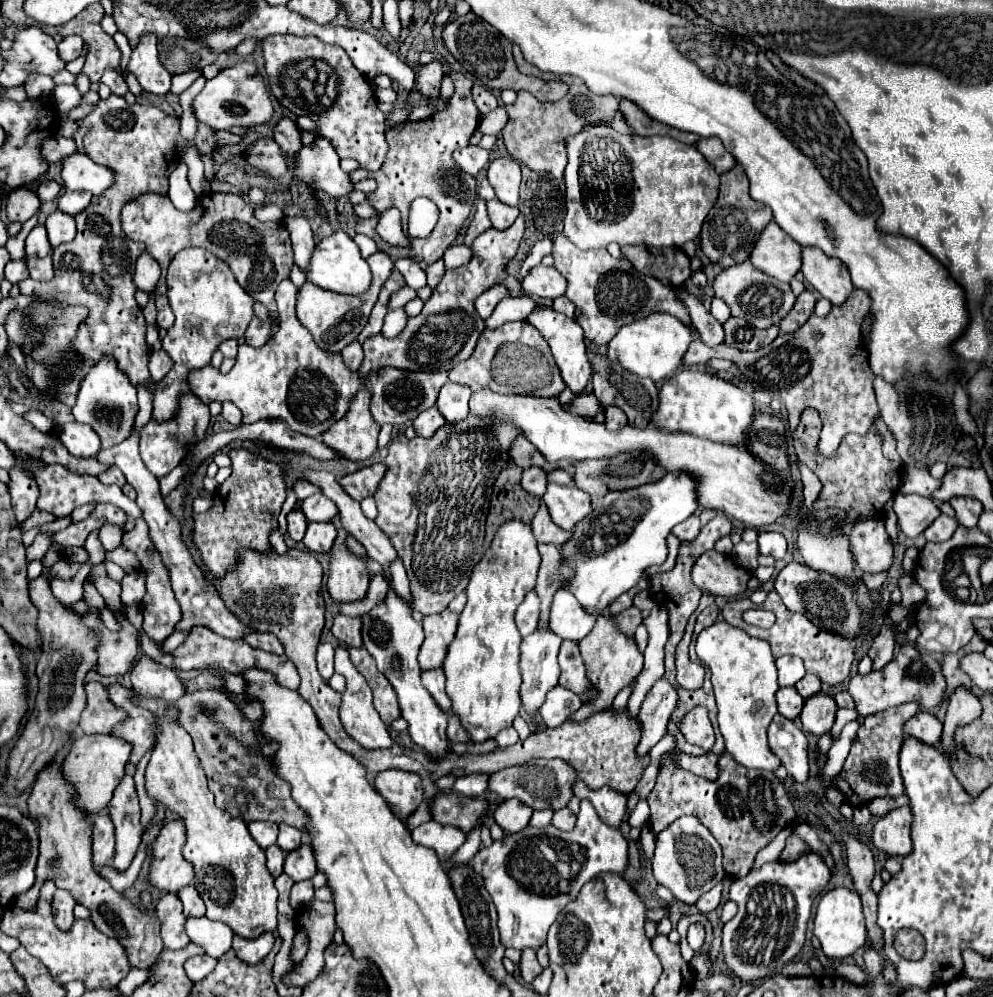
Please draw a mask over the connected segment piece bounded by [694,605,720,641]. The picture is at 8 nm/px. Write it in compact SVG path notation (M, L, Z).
M710 605L708 609L704 609L704 611L698 615L698 621L696 621L696 627L694 627L694 641L696 641L696 637L698 637L698 633L700 633L702 629L710 627L710 625L718 619L718 613L720 613L718 605Z

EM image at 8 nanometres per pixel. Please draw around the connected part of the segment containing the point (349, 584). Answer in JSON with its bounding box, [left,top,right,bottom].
[328,529,370,603]

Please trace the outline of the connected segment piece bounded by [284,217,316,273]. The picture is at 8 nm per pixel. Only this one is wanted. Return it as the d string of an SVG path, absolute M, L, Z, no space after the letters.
M286 217L284 223L286 223L286 229L290 231L290 237L292 237L294 263L302 269L302 273L306 273L310 257L312 257L314 247L316 247L314 233L312 233L308 221L302 217Z

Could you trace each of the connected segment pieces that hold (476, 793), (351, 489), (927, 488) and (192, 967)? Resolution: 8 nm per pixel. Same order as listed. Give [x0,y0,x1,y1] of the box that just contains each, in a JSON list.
[[454,775,488,797],[338,463,386,501],[898,467,940,497],[186,955,216,981]]

